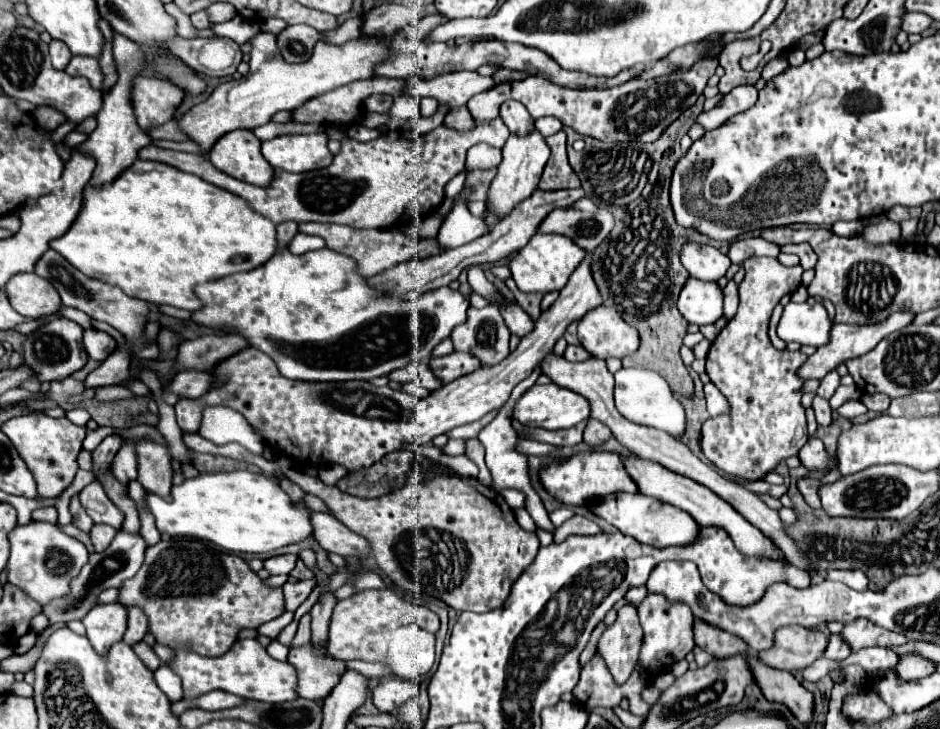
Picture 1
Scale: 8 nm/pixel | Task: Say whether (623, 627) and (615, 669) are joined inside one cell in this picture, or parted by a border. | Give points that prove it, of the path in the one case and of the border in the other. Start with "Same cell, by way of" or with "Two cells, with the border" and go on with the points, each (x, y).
Same cell, by way of (616, 646)

